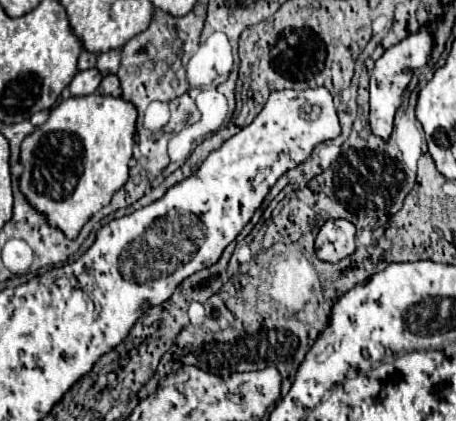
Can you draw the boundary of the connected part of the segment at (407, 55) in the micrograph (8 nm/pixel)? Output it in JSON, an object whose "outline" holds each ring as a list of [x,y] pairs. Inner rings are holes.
{"outline":[[[427,24],[423,28],[419,28],[417,34],[401,40],[399,44],[391,46],[389,50],[385,50],[385,54],[375,62],[375,68],[371,72],[371,114],[369,114],[369,124],[375,136],[381,138],[389,138],[391,130],[393,130],[393,116],[397,112],[397,108],[401,106],[401,96],[413,76],[413,70],[417,70],[419,66],[425,66],[429,56],[431,56],[431,48],[433,48],[433,38],[431,34],[435,32],[437,24]]]}

